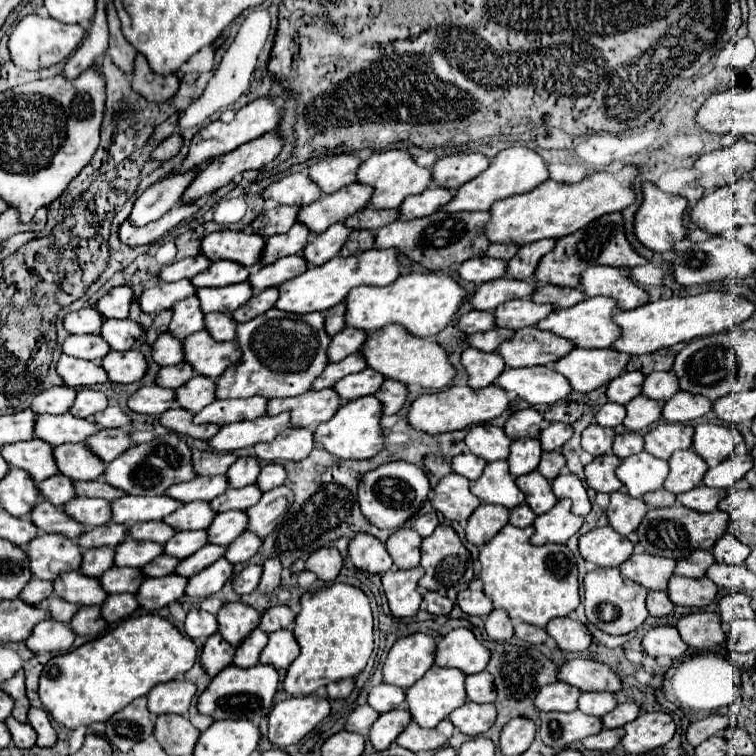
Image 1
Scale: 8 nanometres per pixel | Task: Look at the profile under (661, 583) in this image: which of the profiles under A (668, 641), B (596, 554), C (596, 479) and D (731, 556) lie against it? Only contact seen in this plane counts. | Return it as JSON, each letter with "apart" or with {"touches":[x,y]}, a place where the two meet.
{"A":"apart","B":{"touches":[624,560]},"C":"apart","D":"apart"}

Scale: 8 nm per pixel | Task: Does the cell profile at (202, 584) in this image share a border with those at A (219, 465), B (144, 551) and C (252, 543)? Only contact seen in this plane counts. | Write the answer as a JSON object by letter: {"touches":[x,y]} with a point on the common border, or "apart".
{"A":"apart","B":"apart","C":{"touches":[227,560]}}

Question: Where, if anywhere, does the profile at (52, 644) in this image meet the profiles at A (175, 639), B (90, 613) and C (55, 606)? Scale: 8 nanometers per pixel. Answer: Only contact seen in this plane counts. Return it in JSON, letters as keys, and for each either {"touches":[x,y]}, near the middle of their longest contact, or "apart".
{"A":{"touches":[61,652]},"B":{"touches":[72,630]},"C":{"touches":[58,620]}}

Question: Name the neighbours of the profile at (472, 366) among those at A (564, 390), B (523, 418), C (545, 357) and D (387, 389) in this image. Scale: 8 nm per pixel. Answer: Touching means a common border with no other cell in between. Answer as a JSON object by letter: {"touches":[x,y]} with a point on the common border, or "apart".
{"A":{"touches":[500,374]},"B":"apart","C":{"touches":[501,358]},"D":"apart"}

